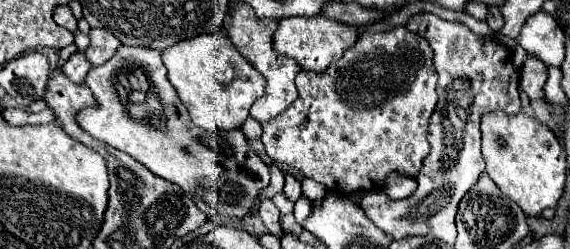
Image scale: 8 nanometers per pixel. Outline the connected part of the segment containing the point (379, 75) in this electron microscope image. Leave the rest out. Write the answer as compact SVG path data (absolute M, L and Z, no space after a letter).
M399 25L385 33L361 33L355 45L323 73L297 73L295 85L299 97L281 117L263 125L261 141L267 155L343 195L379 189L383 179L393 171L415 177L429 153L427 125L437 105L437 73L431 59L433 49L429 43L407 27Z

